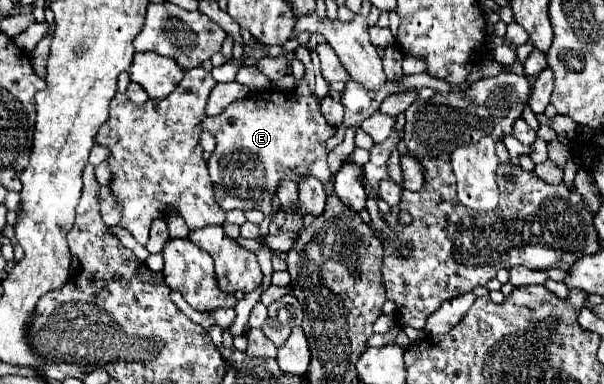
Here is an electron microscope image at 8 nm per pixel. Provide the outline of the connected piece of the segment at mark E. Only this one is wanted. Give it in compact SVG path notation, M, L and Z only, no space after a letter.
M302 87L296 101L280 91L248 95L228 105L220 115L202 121L202 129L216 139L216 149L208 159L208 171L214 183L216 203L222 211L260 209L270 213L270 195L278 189L280 179L292 179L294 183L306 175L314 175L322 183L332 179L326 165L324 143L336 129L322 117L314 93L306 95L306 91L308 89Z

